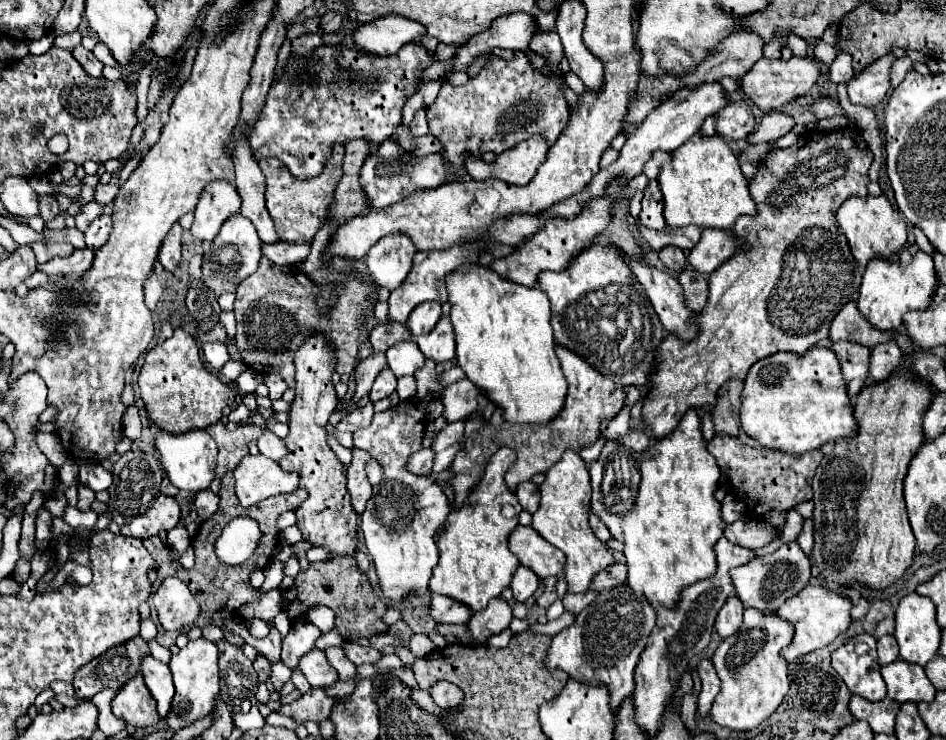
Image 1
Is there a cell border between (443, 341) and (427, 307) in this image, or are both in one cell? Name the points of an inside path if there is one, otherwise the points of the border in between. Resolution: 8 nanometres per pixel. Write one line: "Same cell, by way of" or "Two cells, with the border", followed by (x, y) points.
Two cells, with the border (414, 338), (416, 336), (429, 334), (437, 326), (437, 323), (440, 321), (440, 318), (442, 317), (442, 305)

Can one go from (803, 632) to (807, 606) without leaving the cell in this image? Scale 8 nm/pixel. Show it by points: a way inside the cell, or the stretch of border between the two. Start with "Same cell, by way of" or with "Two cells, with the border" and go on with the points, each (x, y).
Same cell, by way of (812, 616)

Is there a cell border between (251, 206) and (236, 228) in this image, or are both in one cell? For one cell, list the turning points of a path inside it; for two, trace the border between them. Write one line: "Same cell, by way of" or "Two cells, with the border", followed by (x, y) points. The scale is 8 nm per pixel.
Two cells, with the border (240, 213), (244, 218), (250, 220), (251, 225), (256, 227), (258, 236), (263, 243)

